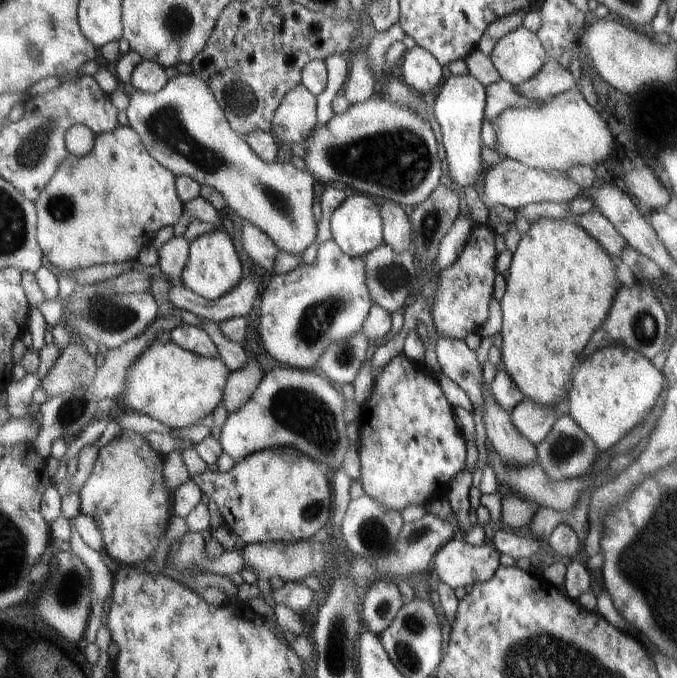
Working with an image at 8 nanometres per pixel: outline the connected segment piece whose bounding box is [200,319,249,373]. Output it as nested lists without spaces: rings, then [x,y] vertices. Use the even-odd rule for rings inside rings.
[[[202,319],[203,327],[212,337],[213,342],[218,346],[220,358],[227,365],[230,372],[240,371],[248,365],[247,352],[241,344],[229,340],[220,330],[220,326],[215,321],[205,321]]]

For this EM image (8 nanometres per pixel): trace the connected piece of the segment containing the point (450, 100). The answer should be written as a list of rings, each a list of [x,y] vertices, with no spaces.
[[[471,73],[465,76],[451,76],[444,82],[434,103],[434,116],[443,132],[442,143],[450,174],[455,184],[464,191],[466,186],[473,186],[484,167],[481,158],[481,128],[486,118],[486,86]]]

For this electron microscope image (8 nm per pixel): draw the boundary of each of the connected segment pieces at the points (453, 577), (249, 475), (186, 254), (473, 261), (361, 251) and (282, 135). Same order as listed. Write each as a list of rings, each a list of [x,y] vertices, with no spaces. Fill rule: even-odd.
[[[465,538],[463,540],[450,540],[434,556],[434,570],[440,581],[445,582],[451,588],[472,588],[478,583],[483,583],[493,579],[493,573],[499,566],[499,553],[494,549],[491,542],[481,546],[469,544]]]
[[[275,447],[256,452],[249,458],[236,461],[233,467],[225,472],[205,471],[191,477],[202,492],[213,500],[222,516],[223,525],[231,528],[245,544],[251,543],[300,543],[313,539],[323,530],[331,518],[333,509],[333,491],[327,476],[321,472],[319,463],[310,456],[297,452],[294,447]]]
[[[173,236],[157,251],[159,269],[171,278],[179,278],[190,257],[190,242]]]
[[[477,224],[472,237],[459,260],[443,269],[440,274],[439,292],[432,308],[434,324],[445,336],[467,338],[471,332],[478,333],[489,320],[489,304],[493,298],[494,260],[498,255],[494,247],[494,231],[487,224]]]
[[[354,194],[335,210],[332,222],[327,231],[334,236],[333,240],[352,257],[364,257],[384,243],[384,220],[379,200],[371,200],[365,194]]]
[[[302,83],[282,100],[272,134],[285,144],[302,144],[312,135],[317,122],[317,96]]]

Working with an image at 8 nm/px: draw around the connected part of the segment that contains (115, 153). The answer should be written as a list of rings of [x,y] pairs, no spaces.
[[[128,126],[96,135],[94,146],[83,157],[69,155],[52,182],[35,201],[38,210],[38,240],[46,258],[60,271],[83,270],[98,264],[137,261],[144,245],[157,240],[157,232],[165,226],[175,226],[185,214],[184,202],[176,187],[177,177],[148,151],[144,140]]]

